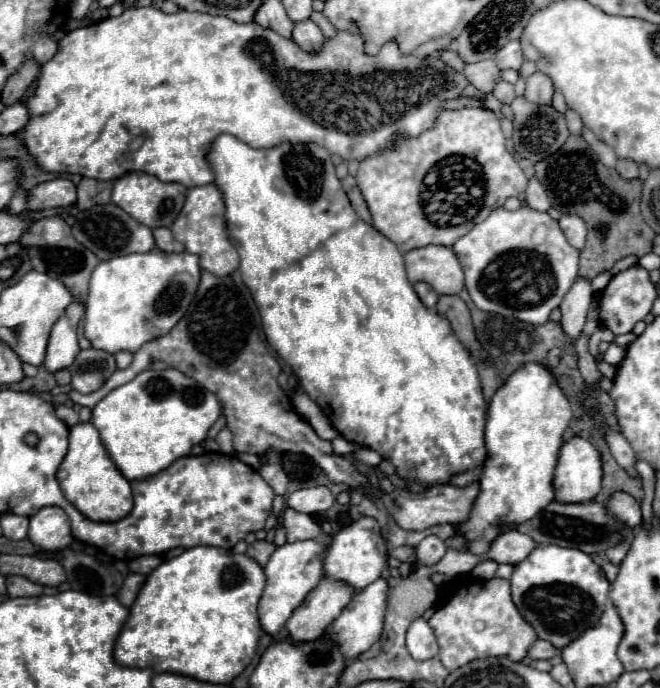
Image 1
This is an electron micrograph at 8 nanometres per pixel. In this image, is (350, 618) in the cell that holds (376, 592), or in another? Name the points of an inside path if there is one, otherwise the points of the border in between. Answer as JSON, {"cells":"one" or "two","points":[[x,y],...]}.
{"cells":"one","points":[[366,609]]}

